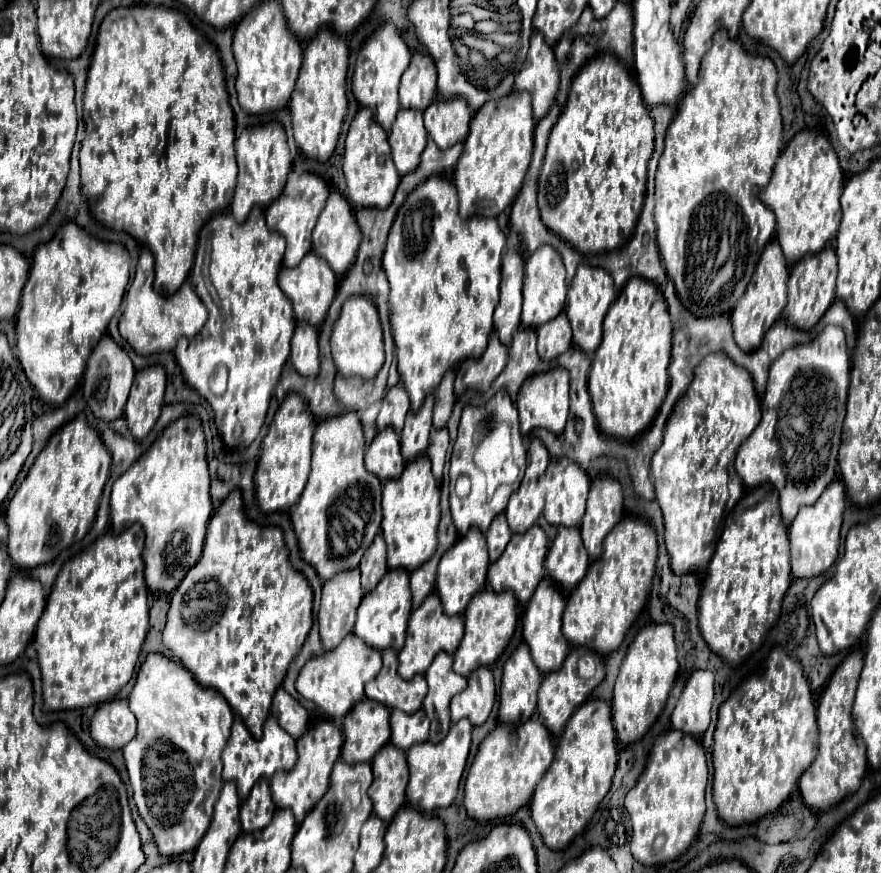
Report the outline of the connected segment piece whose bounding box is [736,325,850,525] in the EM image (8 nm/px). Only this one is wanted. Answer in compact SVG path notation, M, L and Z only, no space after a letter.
M828 325L816 339L786 349L772 365L762 397L762 421L740 445L736 471L744 485L772 483L780 495L780 513L786 525L794 521L800 505L812 505L836 477L836 449L846 411L850 383L850 355L844 331Z

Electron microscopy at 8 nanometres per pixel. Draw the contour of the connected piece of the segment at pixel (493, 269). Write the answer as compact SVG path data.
M434 175L420 183L402 203L384 249L382 267L390 281L392 333L398 357L398 373L410 395L412 411L418 411L426 395L442 381L448 367L460 365L466 357L482 355L490 331L494 329L494 309L498 305L500 257L506 235L494 217L472 216L467 220L458 213L458 197L448 177Z

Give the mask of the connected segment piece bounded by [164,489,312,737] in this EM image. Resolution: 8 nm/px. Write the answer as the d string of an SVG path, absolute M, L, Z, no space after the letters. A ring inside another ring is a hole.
M234 489L224 501L222 505L214 511L214 515L208 521L208 533L206 533L206 541L204 541L204 549L202 549L202 557L198 559L198 563L186 573L186 577L180 581L180 585L172 591L170 595L170 607L166 613L166 627L164 627L164 645L176 655L180 657L182 665L196 677L196 681L204 687L214 687L218 689L218 693L222 693L226 697L226 701L230 703L230 707L244 719L244 725L250 729L250 733L254 737L262 737L262 725L270 713L270 703L274 697L274 691L280 687L286 669L290 665L290 661L298 655L308 631L312 627L312 589L310 583L306 581L306 577L302 577L302 573L298 573L290 561L288 561L288 549L284 543L284 531L280 527L262 527L258 523L254 523L252 519L248 519L246 509L244 509L244 501L242 501L242 493L240 489ZM216 579L220 589L216 593L204 591L204 583Z

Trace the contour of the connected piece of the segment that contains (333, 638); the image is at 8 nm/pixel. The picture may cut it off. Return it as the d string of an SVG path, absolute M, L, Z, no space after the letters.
M358 569L342 571L324 583L318 613L324 649L334 649L334 645L338 645L338 641L342 641L342 637L352 631L362 595L364 591L360 587Z

